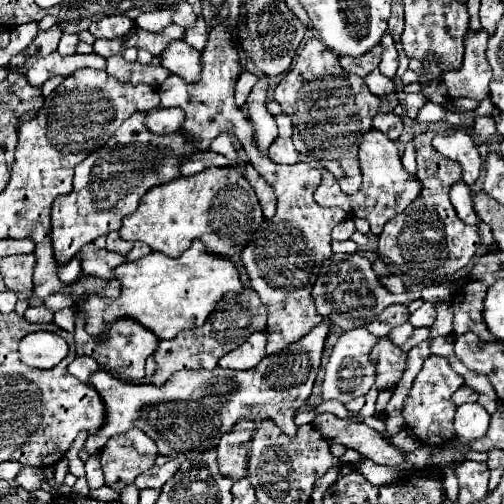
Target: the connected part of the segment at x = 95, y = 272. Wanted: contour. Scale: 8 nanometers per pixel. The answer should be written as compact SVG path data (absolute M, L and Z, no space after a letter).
M85 244L79 250L79 258L81 258L81 272L85 276L97 276L103 280L113 278L113 270L125 262L121 254L101 250L95 244Z

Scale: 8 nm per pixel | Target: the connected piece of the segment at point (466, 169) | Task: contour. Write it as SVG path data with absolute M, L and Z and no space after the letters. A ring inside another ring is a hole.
M465 126L457 128L453 134L449 136L437 136L431 142L435 146L437 152L441 152L447 158L453 158L457 164L461 164L463 170L463 180L467 182L467 186L475 186L475 180L481 172L481 164L483 160L479 158L479 152L469 136L469 130Z

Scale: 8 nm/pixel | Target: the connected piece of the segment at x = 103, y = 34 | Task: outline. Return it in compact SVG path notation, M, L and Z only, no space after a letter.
M105 16L99 22L93 22L89 26L89 32L95 38L119 38L125 36L133 26L135 22L127 16Z

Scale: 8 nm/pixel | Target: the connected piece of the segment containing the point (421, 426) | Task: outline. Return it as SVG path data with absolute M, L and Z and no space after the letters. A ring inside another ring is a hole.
M429 356L421 368L421 372L415 376L413 388L407 394L405 406L403 406L403 418L407 422L407 428L427 446L443 446L449 440L459 438L453 430L453 416L455 416L455 404L451 402L453 392L457 392L463 386L463 378L455 374L449 366L449 362L441 356Z

